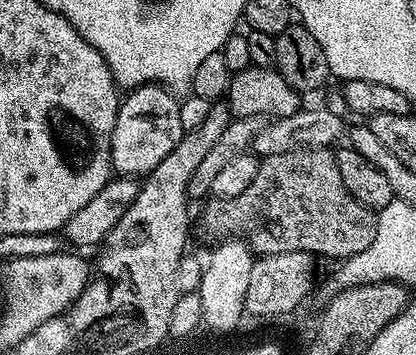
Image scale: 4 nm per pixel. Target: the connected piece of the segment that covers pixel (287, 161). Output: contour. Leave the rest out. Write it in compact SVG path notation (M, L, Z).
M331 148L295 149L265 157L258 175L254 175L254 183L242 195L208 203L204 209L205 227L220 239L239 235L256 255L310 253L317 258L353 257L370 247L376 230L376 213L346 191Z

